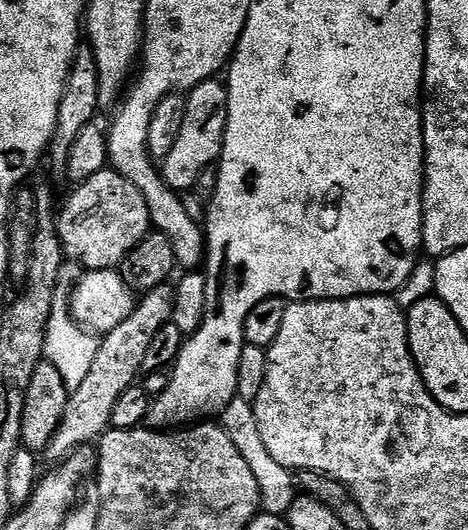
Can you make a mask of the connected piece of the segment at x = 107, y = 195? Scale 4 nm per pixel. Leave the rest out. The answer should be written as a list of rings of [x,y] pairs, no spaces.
[[[111,168],[97,169],[75,187],[58,210],[56,230],[67,261],[85,271],[111,270],[153,229],[146,200],[124,174]]]

